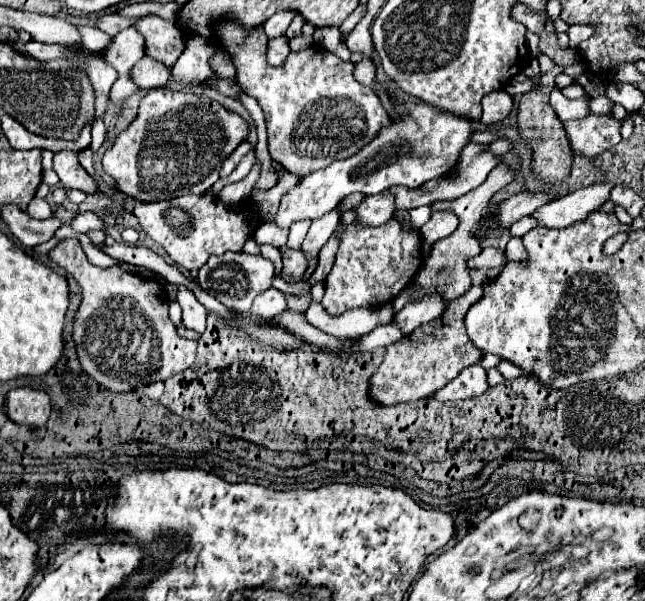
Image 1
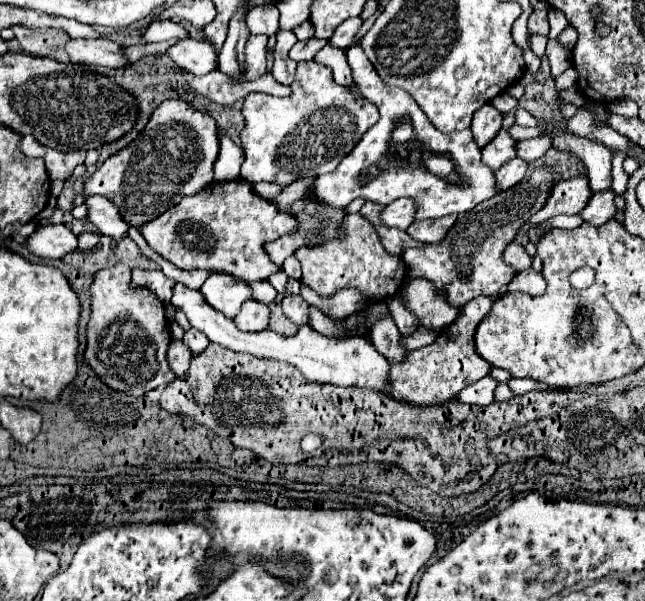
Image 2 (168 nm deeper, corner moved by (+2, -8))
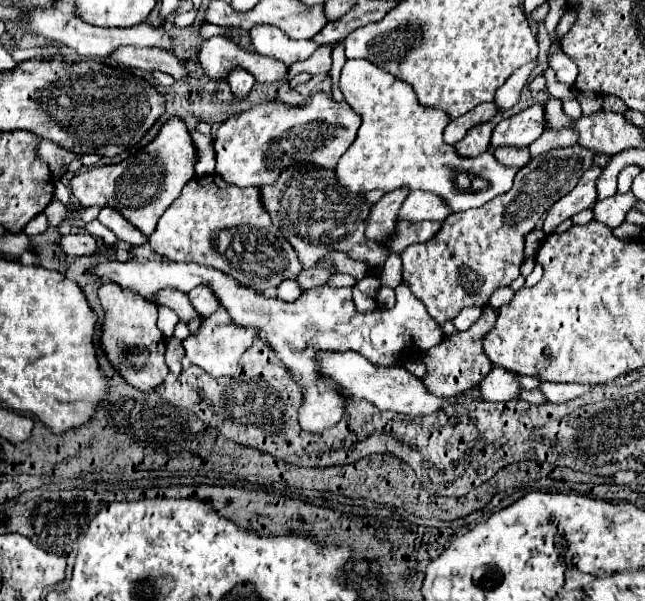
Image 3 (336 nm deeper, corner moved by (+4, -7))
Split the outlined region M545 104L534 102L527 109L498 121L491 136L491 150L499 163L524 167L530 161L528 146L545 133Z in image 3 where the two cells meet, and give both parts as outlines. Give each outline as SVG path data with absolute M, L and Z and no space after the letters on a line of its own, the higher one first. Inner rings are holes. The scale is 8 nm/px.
M534 102L527 109L498 121L491 136L491 150L496 147L528 147L545 133L545 104Z
M496 147L496 149L493 150L493 154L499 163L517 167L518 169L524 167L531 158L528 147Z

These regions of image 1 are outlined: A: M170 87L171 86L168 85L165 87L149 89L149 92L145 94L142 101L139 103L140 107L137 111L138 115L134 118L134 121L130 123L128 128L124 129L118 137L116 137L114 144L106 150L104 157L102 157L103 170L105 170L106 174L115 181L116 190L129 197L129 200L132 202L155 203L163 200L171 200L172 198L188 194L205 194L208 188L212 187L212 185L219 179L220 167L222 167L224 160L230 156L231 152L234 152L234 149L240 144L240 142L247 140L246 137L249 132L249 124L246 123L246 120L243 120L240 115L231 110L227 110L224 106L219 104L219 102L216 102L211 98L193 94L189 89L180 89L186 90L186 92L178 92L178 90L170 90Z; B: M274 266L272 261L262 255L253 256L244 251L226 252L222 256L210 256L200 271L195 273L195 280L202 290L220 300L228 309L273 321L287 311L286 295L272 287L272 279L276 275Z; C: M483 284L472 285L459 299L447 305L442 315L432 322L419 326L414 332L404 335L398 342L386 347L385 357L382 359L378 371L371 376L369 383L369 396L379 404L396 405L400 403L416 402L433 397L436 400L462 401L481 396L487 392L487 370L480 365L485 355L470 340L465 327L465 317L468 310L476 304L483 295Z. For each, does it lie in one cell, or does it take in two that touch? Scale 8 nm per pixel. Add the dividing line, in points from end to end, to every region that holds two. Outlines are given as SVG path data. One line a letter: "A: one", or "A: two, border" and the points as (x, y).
A: one
B: two, border (271, 287), (259, 293), (252, 300), (251, 312)
C: two, border (478, 364), (474, 363), (464, 368), (433, 396)

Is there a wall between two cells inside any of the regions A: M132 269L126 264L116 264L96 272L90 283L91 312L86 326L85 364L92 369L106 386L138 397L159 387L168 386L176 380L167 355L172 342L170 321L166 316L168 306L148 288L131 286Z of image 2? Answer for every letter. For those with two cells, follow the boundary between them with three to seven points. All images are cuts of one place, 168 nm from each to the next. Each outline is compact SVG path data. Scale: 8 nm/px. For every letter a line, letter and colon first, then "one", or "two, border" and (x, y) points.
A: one

